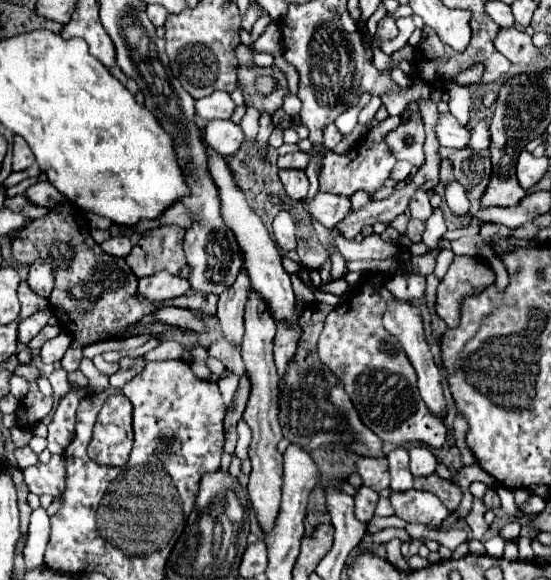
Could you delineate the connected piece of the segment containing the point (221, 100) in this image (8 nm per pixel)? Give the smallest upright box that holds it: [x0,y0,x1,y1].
[195,91,235,121]

